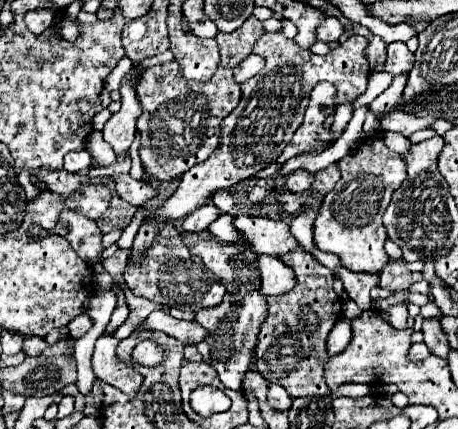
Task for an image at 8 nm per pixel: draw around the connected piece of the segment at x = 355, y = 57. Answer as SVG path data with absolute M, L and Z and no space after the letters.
M264 33L260 41L254 45L254 53L262 55L266 59L266 65L258 75L254 75L252 79L240 85L242 101L238 103L238 109L234 109L234 113L230 113L230 117L222 121L218 147L206 161L196 163L192 169L188 169L182 175L178 191L158 209L154 219L146 221L140 227L130 255L134 259L142 257L142 253L146 251L146 245L154 241L154 233L158 231L158 225L162 221L184 219L194 209L202 207L204 201L210 199L212 191L228 189L244 179L254 177L258 171L274 163L280 157L282 149L290 143L294 131L300 127L304 109L308 107L310 91L320 81L330 81L338 89L336 105L358 99L366 91L368 75L370 75L370 69L366 65L366 55L364 55L366 45L368 45L366 37L354 35L346 43L332 49L328 55L320 57L308 49L298 47L284 33Z

